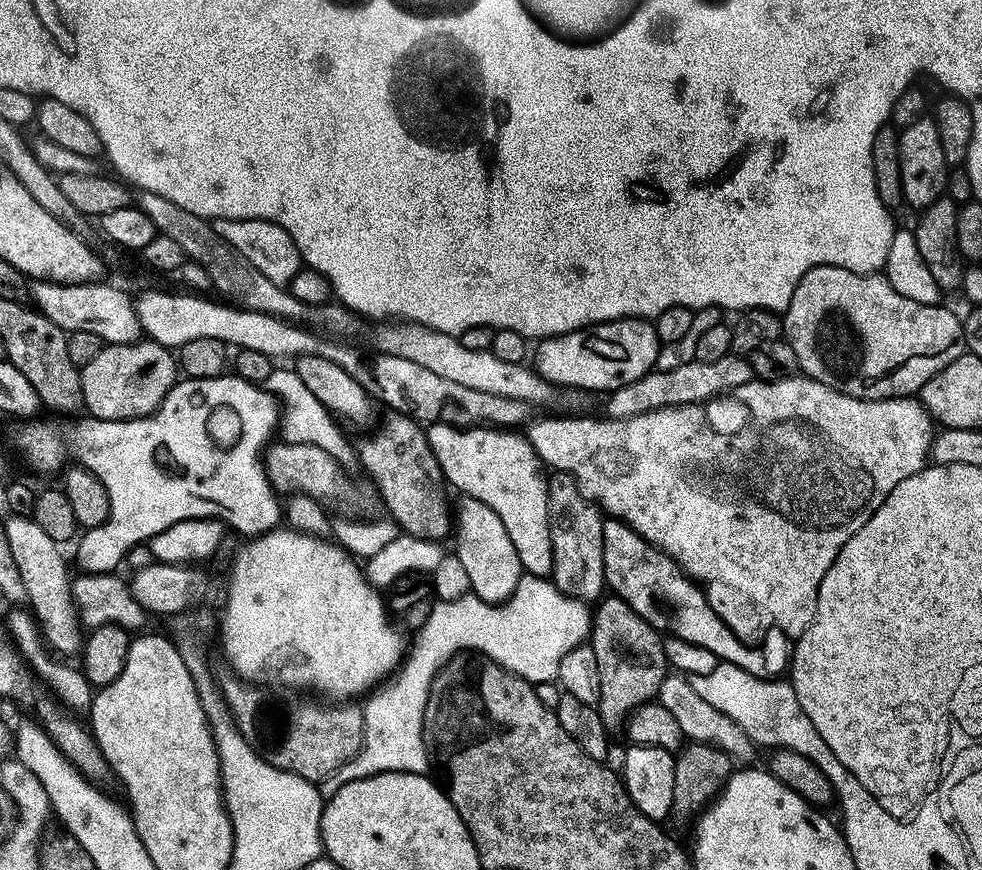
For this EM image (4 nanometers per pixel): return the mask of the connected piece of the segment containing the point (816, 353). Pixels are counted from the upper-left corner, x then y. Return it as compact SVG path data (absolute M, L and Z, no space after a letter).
M819 264L810 270L806 270L806 274L802 274L802 278L790 298L790 306L782 313L782 336L783 339L787 340L790 350L794 350L794 358L798 358L800 372L812 380L830 386L831 389L836 389L850 397L860 397L863 400L883 400L892 399L896 396L912 396L919 393L921 386L927 380L937 376L942 369L950 366L950 362L954 362L954 358L963 356L966 351L964 346L964 325L961 317L959 315L956 317L948 308L939 308L936 304L923 304L922 301L916 299L912 296L898 294L898 290L894 290L894 286L888 281L887 275L880 272L855 272L854 270L846 270L842 266Z

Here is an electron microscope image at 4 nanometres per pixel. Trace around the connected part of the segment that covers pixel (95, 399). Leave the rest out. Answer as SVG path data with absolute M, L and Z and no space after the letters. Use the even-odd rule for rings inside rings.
M141 338L134 344L104 344L89 358L80 368L80 381L82 382L82 398L84 399L84 412L93 420L137 420L143 416L154 414L158 403L158 392L156 396L156 352L158 345L151 338Z

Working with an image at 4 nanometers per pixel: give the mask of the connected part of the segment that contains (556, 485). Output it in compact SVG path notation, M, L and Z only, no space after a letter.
M553 471L548 482L548 525L552 539L553 584L576 600L596 602L606 588L604 579L604 522L601 509L580 493L576 479L565 472Z

